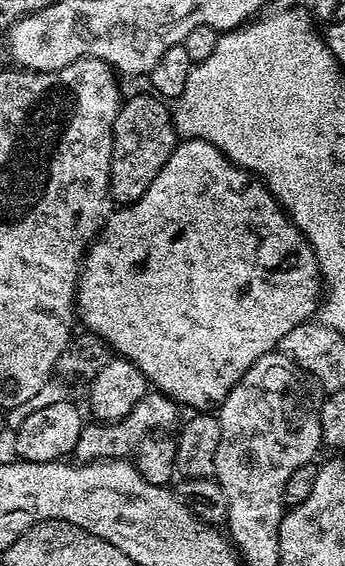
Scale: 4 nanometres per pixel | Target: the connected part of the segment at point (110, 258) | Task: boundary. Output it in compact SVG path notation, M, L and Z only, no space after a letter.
M194 139L180 140L169 155L165 167L157 171L157 179L149 183L149 191L145 191L145 195L141 195L141 199L137 199L131 205L124 205L114 211L115 214L112 212L104 220L99 236L88 245L79 270L79 288L75 291L78 320L87 328L88 334L107 342L118 356L132 361L158 392L170 397L180 406L188 405L188 410L203 411L210 406L207 405L210 401L224 401L234 385L253 367L253 363L267 353L276 352L283 336L293 331L293 327L312 320L318 310L321 300L321 278L311 244L304 239L303 232L291 222L291 218L283 212L275 196L269 192L262 180L241 166L234 165L224 153L213 147L213 143Z

